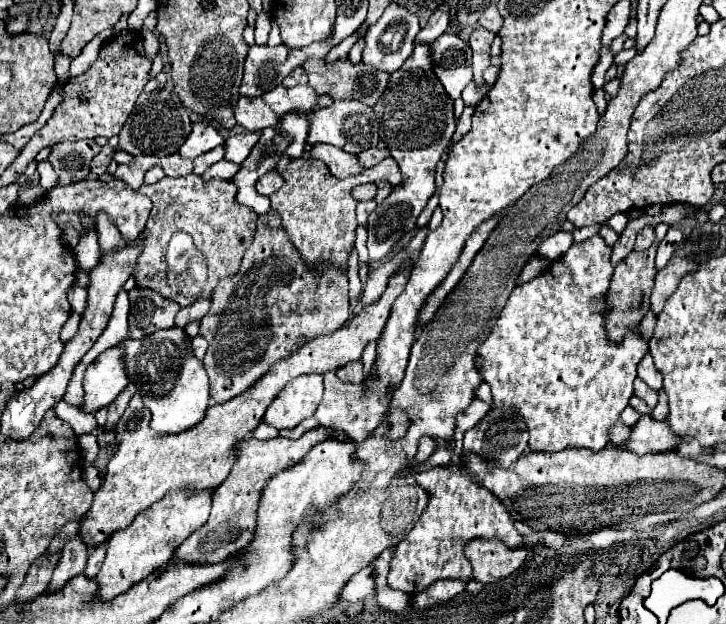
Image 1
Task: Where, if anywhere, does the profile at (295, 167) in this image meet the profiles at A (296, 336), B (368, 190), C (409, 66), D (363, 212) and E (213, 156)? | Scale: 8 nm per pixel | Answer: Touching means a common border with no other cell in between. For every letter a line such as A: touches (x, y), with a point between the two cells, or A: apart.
A: touches (297, 248)
B: touches (358, 185)
C: touches (399, 169)
D: touches (356, 214)
E: apart

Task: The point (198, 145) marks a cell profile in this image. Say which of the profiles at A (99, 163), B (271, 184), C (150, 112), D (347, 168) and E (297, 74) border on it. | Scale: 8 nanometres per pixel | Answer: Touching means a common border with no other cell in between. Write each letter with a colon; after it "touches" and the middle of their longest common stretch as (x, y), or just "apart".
A: apart
B: apart
C: touches (185, 138)
D: apart
E: apart

